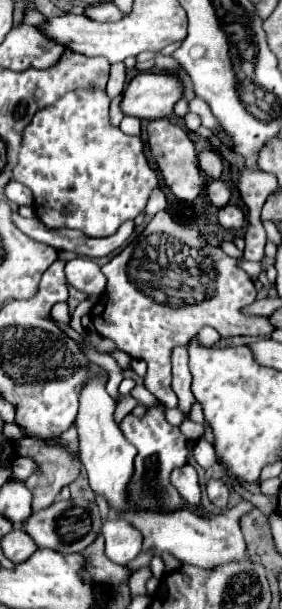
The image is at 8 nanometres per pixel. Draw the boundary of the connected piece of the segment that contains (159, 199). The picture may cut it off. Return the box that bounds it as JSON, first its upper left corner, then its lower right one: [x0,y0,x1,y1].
[145,189,167,217]

